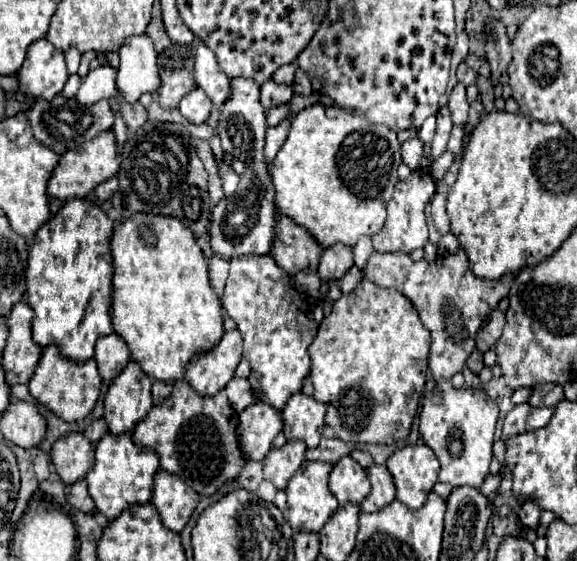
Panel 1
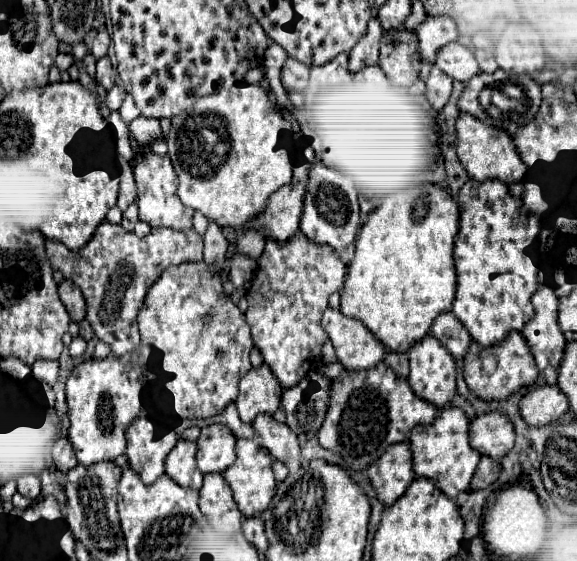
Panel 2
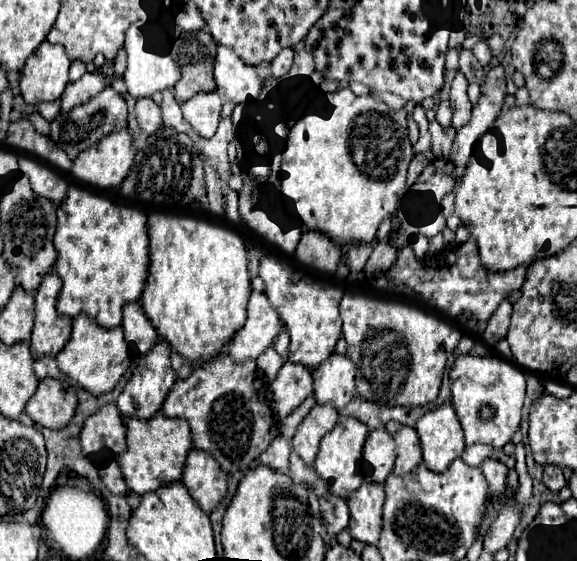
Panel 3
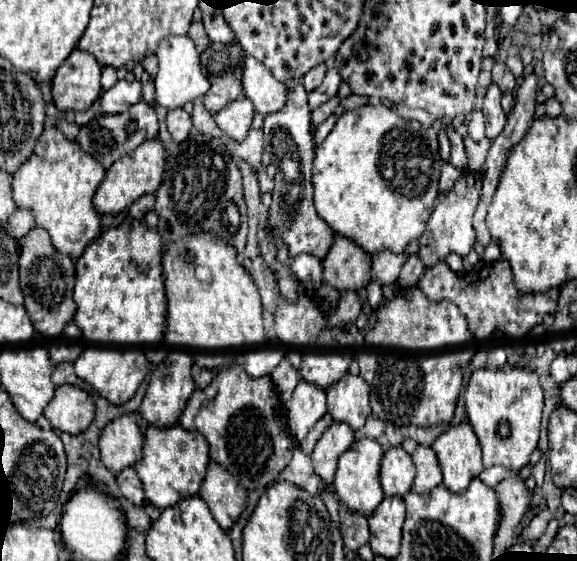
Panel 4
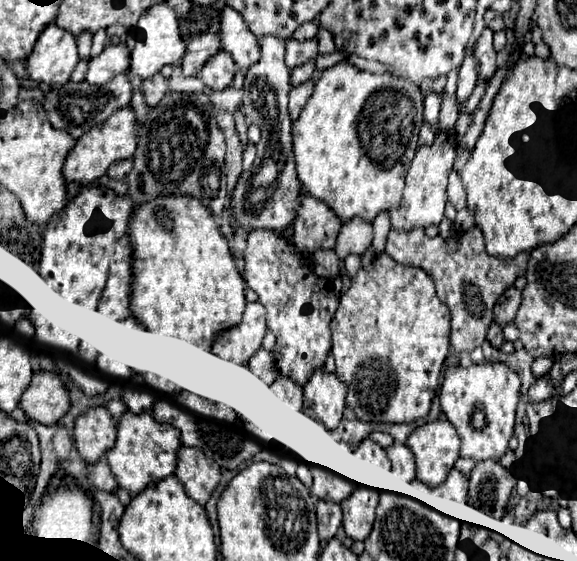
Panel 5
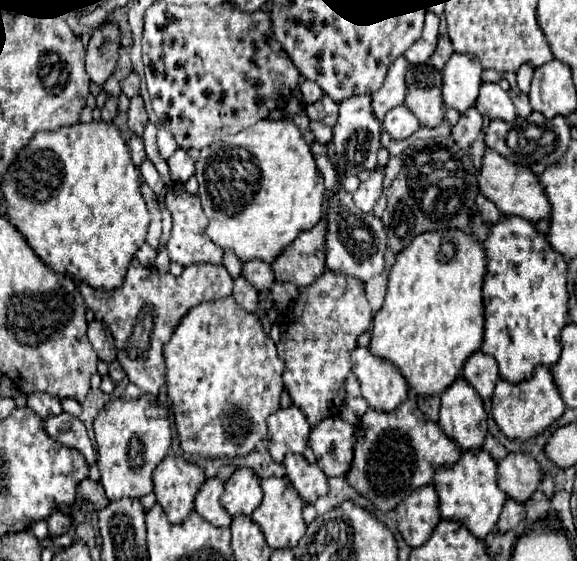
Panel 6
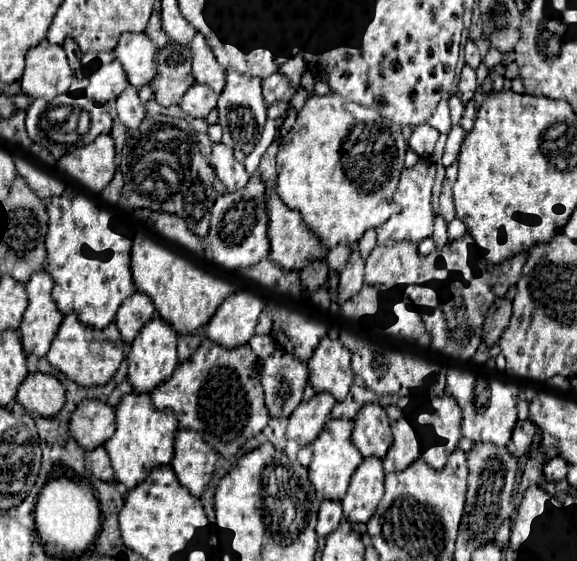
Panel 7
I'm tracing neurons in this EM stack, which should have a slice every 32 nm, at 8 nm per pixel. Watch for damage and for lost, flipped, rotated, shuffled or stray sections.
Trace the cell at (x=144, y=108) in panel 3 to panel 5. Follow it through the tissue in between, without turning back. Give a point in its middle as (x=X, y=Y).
(x=156, y=88)

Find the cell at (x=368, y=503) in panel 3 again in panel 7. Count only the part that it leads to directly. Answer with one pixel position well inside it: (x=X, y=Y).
(x=360, y=504)

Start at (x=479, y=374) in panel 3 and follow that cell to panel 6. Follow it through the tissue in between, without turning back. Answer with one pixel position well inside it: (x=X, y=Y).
(x=130, y=443)

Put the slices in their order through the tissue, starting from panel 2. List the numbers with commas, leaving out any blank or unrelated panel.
2, 7, 6, 1, 5, 4, 3

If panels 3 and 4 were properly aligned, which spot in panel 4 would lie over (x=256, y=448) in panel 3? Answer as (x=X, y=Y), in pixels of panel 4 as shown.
(x=276, y=467)

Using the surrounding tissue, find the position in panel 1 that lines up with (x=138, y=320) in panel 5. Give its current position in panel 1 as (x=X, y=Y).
(x=121, y=338)

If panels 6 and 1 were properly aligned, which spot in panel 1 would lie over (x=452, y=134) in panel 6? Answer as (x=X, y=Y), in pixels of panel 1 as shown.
(x=144, y=115)

